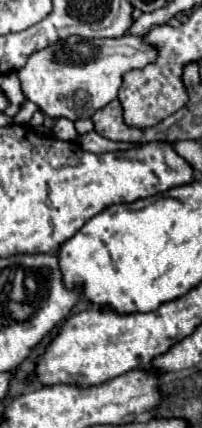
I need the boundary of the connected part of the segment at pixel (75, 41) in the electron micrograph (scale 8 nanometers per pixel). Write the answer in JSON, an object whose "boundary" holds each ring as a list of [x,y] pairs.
{"boundary":[[[70,36],[56,42],[40,52],[34,52],[26,66],[18,70],[24,96],[38,104],[42,112],[52,118],[68,118],[72,122],[82,118],[92,118],[92,114],[104,108],[118,96],[122,78],[128,70],[144,68],[156,62],[158,50],[148,46],[140,36],[122,38],[92,38],[84,40],[80,36]]]}

